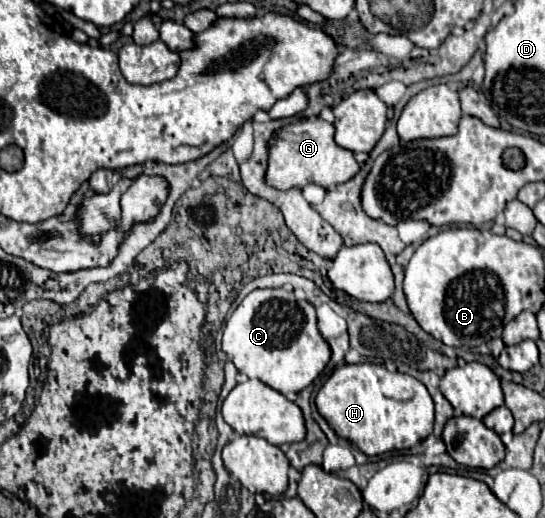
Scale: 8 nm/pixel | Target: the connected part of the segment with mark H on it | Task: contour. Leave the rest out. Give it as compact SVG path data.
M344 364L320 388L318 412L330 428L354 442L366 456L390 450L406 450L430 436L434 428L434 404L426 386L402 372L388 372L378 364Z

